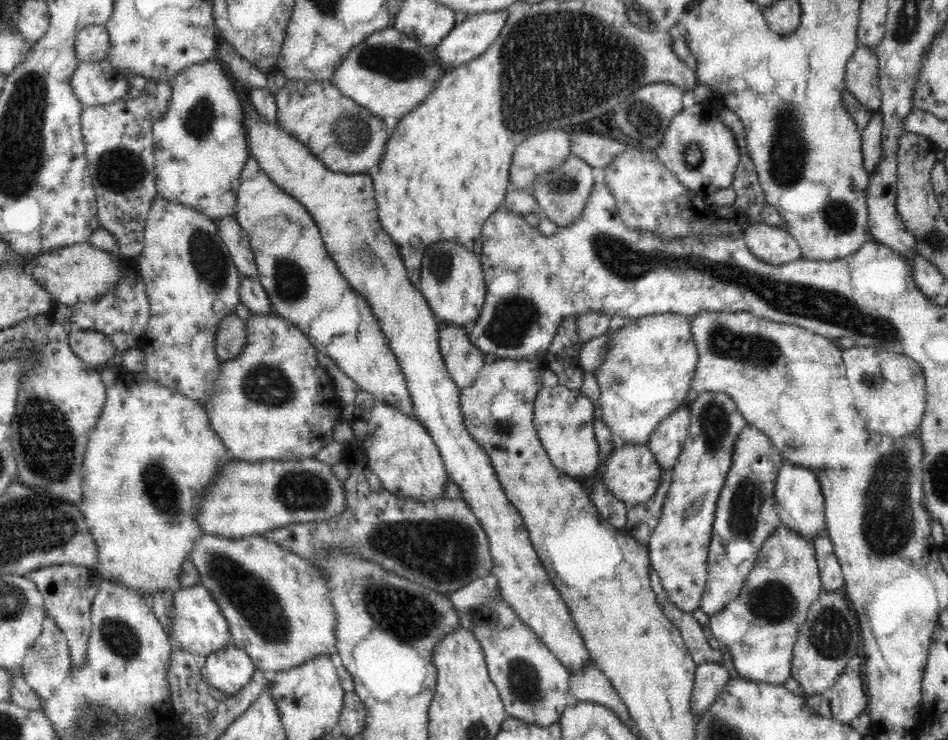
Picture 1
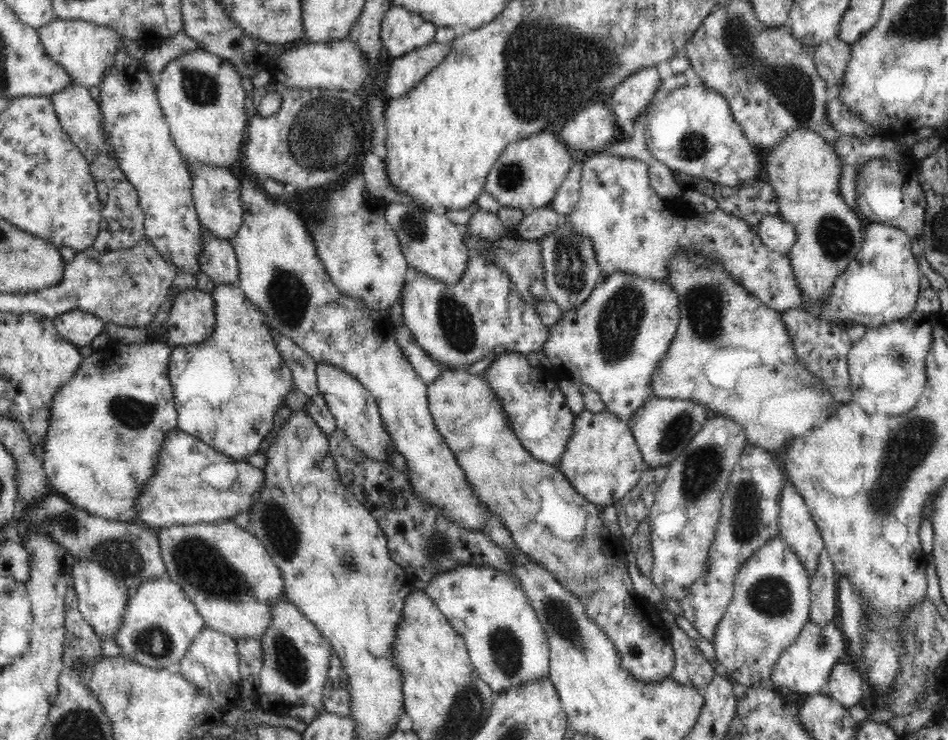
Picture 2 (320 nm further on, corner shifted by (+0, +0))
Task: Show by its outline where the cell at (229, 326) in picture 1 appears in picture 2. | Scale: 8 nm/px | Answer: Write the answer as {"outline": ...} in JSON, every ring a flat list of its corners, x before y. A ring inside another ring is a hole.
{"outline":[[190,287,181,290,173,298,172,308,168,320,164,322,167,329,167,344,173,348,178,345,201,343,212,334,216,324,215,302,212,295]]}

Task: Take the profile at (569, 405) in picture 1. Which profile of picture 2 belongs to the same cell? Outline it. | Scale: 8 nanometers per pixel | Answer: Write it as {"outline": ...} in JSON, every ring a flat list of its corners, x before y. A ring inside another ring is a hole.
{"outline":[[508,350,496,354,496,358,484,370,482,377,501,403,500,407,505,411,508,422,511,422,522,446,536,460,547,464,558,462,572,436,575,414,566,404,557,381,543,378,544,373,534,368,525,354]]}

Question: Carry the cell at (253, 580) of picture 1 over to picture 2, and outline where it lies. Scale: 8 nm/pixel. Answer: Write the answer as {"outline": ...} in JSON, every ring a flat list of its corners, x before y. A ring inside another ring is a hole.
{"outline":[[232,520,213,523,173,524,155,530,159,540,161,559,164,561,167,578,178,584,188,599,196,605,206,626,224,632,235,640,254,638,262,640,272,620,272,604,284,596,282,571,274,564,264,545,252,532,239,527]]}

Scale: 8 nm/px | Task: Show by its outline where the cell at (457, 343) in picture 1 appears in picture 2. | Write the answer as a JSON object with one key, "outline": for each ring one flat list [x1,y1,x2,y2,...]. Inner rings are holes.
{"outline":[[470,254,464,274,454,284,446,284,420,271,414,274,401,288,399,296,403,324,443,369,464,370,496,346,506,346,508,351,525,355,543,352,549,328,542,323,532,304,522,299,506,269,486,255]]}

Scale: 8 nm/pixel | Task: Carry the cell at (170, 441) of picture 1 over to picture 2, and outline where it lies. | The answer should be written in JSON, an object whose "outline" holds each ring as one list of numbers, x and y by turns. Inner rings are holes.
{"outline":[[157,339,128,343,124,348,93,350,80,368,54,393,43,446,43,467,56,492,79,509,108,520,139,522,135,504,141,486,153,475,164,435,177,426,177,410,169,379,171,347]]}

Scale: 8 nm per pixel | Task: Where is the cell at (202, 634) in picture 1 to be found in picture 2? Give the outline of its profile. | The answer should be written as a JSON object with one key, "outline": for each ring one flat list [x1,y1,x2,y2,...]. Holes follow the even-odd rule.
{"outline":[[146,580,134,595,129,595,128,608,120,628,116,632,116,643,121,652,133,661,155,669,181,662,196,636,206,627,196,605,188,599,182,588,169,580]]}

